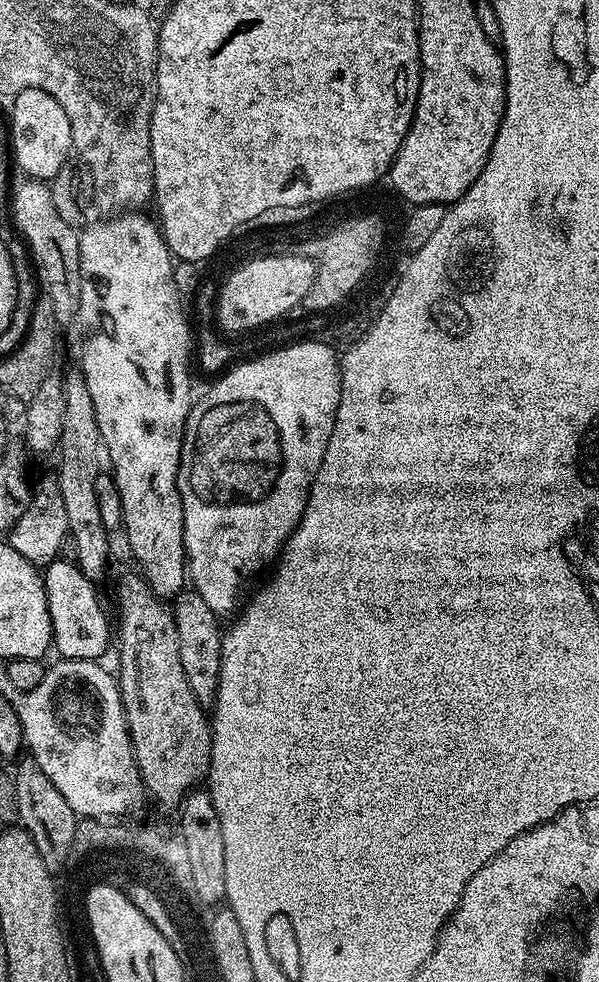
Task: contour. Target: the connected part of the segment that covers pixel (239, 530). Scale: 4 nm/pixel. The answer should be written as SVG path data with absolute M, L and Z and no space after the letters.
M304 344L304 348L292 346L292 352L284 352L277 347L265 356L238 364L213 379L216 381L208 393L193 403L184 427L176 483L182 506L186 576L202 602L220 618L237 611L236 599L244 575L260 556L268 560L273 555L273 559L290 539L309 476L323 452L336 404L336 372L328 348Z

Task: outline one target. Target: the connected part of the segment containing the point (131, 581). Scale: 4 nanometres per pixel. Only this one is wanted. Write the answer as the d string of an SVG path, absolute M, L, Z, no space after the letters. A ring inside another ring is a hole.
M139 571L124 572L116 580L116 616L114 612L114 636L120 639L120 672L118 681L120 687L121 701L124 704L125 720L128 723L129 738L132 740L133 754L136 756L136 768L140 772L141 782L144 784L145 793L152 796L160 804L179 805L189 792L197 787L196 784L205 779L210 768L210 754L212 753L212 725L206 715L206 709L200 704L200 699L190 690L190 682L186 682L186 670L182 670L182 658L178 658L178 634L176 633L176 622L171 611L164 609L165 601L156 596L148 587L148 581L144 579Z

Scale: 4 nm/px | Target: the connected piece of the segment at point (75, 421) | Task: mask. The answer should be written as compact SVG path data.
M73 370L73 372L63 373L62 379L64 382L64 409L62 410L62 434L58 445L60 465L54 472L54 479L62 490L62 502L66 506L69 537L76 543L74 563L82 570L82 574L86 574L86 578L96 582L99 581L99 576L104 576L108 572L108 536L110 536L110 530L106 526L102 526L102 518L98 518L98 498L94 494L96 480L102 475L100 463L102 465L105 463L106 453L94 414L94 402L90 398L90 390L86 386L86 378L83 372Z

